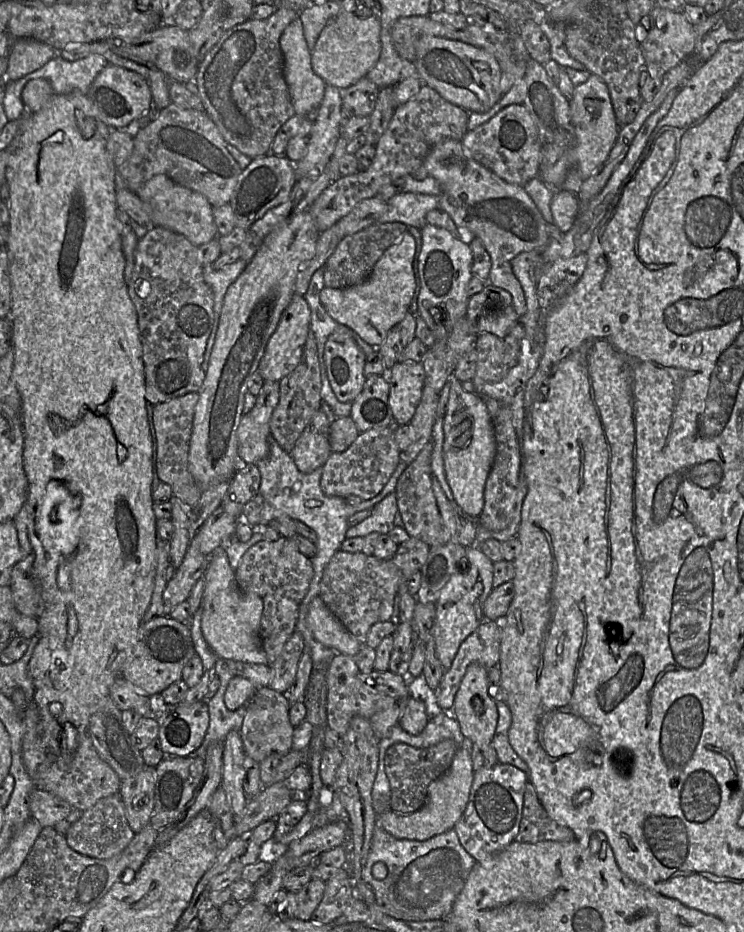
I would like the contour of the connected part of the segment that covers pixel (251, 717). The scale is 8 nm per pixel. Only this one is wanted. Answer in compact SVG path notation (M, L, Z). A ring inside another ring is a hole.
M257 688L247 704L247 710L240 729L240 735L246 756L260 763L272 753L281 757L292 750L294 727L289 721L290 703L286 696L271 688Z

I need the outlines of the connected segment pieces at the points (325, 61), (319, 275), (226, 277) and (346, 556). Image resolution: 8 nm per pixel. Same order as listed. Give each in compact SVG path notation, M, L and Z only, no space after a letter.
M373 7L373 15L368 18L360 18L353 11L341 10L340 13L331 18L312 51L312 67L314 72L320 76L327 85L332 85L340 89L347 88L359 79L366 76L379 60L381 53L381 10Z
M320 268L312 275L308 290L304 295L311 311L310 330L316 339L319 362L324 361L324 345L329 335L334 331L350 334L366 356L379 348L365 342L356 332L345 325L339 324L327 313L320 300L320 292L324 287L324 270Z
M239 258L236 262L224 266L222 269L214 269L212 264L205 265L203 267L203 276L205 282L209 285L213 292L214 305L213 305L213 326L209 335L206 349L204 352L204 358L201 364L201 368L206 372L214 345L220 314L222 311L224 297L228 287L237 279L246 267L245 260Z
M414 537L399 545L395 555L387 560L381 560L373 555L365 555L362 551L357 553L338 550L325 566L319 586L319 596L341 622L341 624L364 645L370 627L378 622L389 621L393 613L394 598L402 583L408 582L412 574L420 571L426 562L430 546Z

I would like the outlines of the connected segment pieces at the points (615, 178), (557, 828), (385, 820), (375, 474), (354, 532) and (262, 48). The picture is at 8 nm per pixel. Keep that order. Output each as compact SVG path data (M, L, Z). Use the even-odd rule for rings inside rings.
M680 88L671 90L660 107L645 120L646 124L638 135L629 156L625 157L613 171L602 191L596 197L591 199L587 206L580 211L572 228L567 232L562 232L559 239L550 238L549 243L544 248L521 252L514 257L511 262L512 270L522 286L527 305L525 314L519 319L519 322L522 323L525 329L525 338L522 341L522 350L518 363L508 371L507 375L501 381L483 384L476 390L476 394L481 397L494 398L507 405L512 411L512 422L517 435L521 458L520 472L517 480L517 503L513 518L507 528L500 531L489 531L480 524L477 524L476 538L471 545L472 547L479 548L479 545L487 539L496 539L499 542L504 542L516 537L517 535L521 522L523 502L527 494L527 487L525 487L524 484L524 394L526 384L537 370L543 354L546 339L545 327L547 318L552 309L559 305L561 298L565 297L569 293L583 274L587 264L588 249L597 225L604 218L622 182L629 175L633 166L642 154L656 125L669 112L679 90Z
M528 781L524 792L522 819L514 841L538 843L542 841L570 842L574 832L551 819L542 807L535 786Z
M459 747L450 768L429 785L427 801L422 808L409 814L386 811L378 816L376 825L381 826L397 839L418 841L428 840L454 828L467 806L474 772L471 750L467 747Z
M395 426L374 428L360 432L351 446L343 452L332 452L323 465L320 486L327 496L357 495L362 500L377 496L400 462L400 453L394 436Z
M395 492L388 494L371 510L369 517L359 524L349 527L346 531L346 538L365 537L371 532L388 534L394 528L395 515L399 512L397 495Z
M278 7L267 19L249 19L226 31L199 63L194 79L205 112L218 127L224 140L252 159L271 153L271 145L282 125L295 114L283 69L284 57L280 38L299 12Z

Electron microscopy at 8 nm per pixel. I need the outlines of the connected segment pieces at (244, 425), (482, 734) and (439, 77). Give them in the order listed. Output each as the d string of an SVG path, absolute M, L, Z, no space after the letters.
M265 380L254 407L243 414L237 429L237 450L242 464L257 464L268 455L270 420L279 398L279 382Z
M478 663L470 664L466 669L451 707L464 737L481 750L486 749L491 744L498 721L496 703L488 694L487 676L488 671L485 667Z
M422 35L416 40L414 64L419 78L450 103L470 112L483 113L502 97L501 68L496 58L486 50L444 37Z

